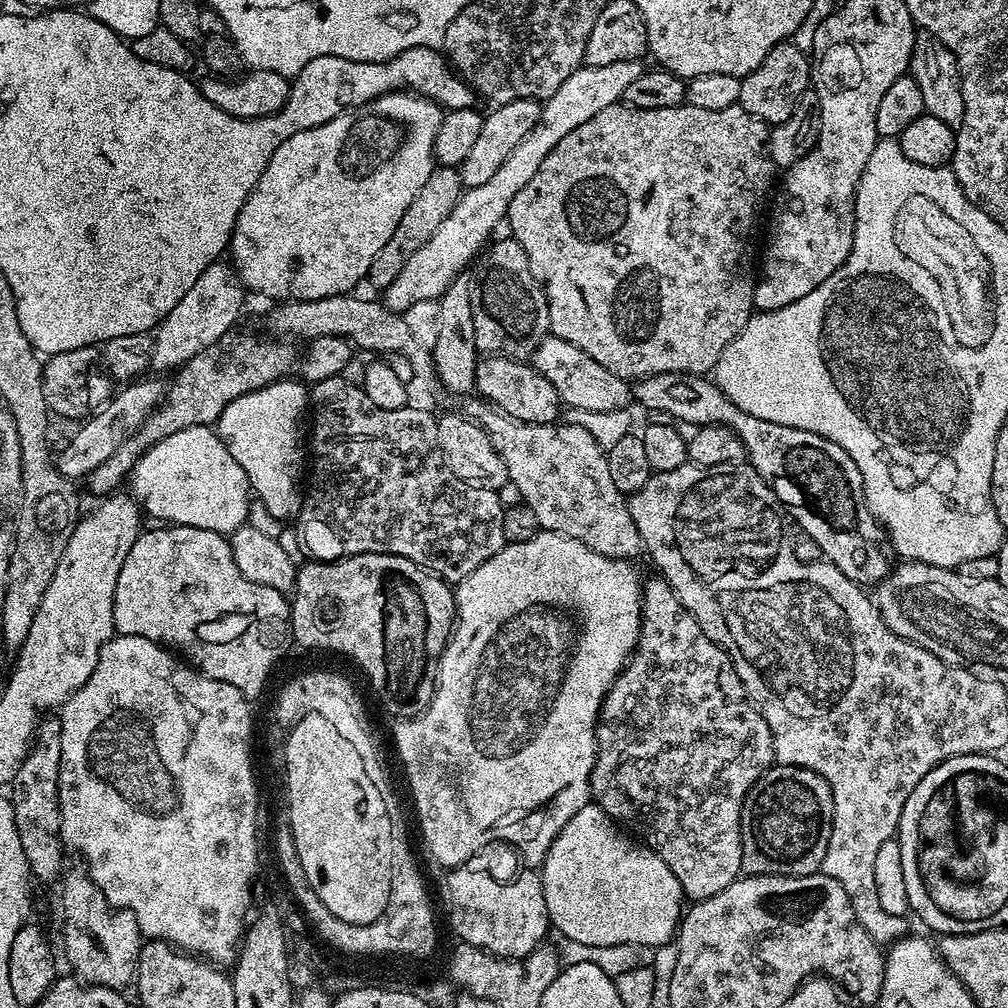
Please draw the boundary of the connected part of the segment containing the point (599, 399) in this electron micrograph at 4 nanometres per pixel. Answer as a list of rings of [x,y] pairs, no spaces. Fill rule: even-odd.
[[[545,336],[536,353],[530,357],[530,363],[548,379],[554,390],[558,390],[567,407],[569,404],[580,412],[616,412],[627,406],[628,396],[630,400],[629,381],[610,374],[610,370],[606,370],[606,366],[598,366],[590,354],[557,336]]]

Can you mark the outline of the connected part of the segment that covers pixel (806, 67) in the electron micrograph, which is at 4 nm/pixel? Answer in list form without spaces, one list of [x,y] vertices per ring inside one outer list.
[[[791,42],[779,44],[770,50],[770,54],[766,54],[766,58],[762,58],[762,66],[758,66],[758,70],[741,79],[739,105],[764,124],[781,124],[790,118],[790,114],[794,114],[794,106],[798,106],[802,94],[809,91],[811,79],[809,53]]]

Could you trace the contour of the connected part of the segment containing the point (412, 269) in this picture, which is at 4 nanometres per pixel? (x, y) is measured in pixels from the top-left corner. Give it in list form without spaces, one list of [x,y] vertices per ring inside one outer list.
[[[640,60],[613,62],[610,66],[584,64],[574,70],[574,74],[570,74],[570,78],[566,78],[566,82],[562,82],[562,86],[554,90],[552,97],[543,101],[534,130],[530,130],[530,134],[526,134],[526,138],[522,138],[522,142],[514,146],[510,158],[502,162],[498,171],[483,186],[461,191],[460,201],[456,203],[454,210],[450,210],[442,226],[438,226],[438,230],[430,234],[426,246],[418,246],[418,250],[410,254],[410,262],[402,266],[398,278],[394,278],[394,282],[383,289],[383,304],[402,314],[410,306],[414,306],[414,302],[439,300],[440,295],[462,275],[464,267],[485,251],[486,245],[493,239],[492,231],[499,224],[505,223],[514,194],[518,194],[518,190],[522,190],[522,186],[526,186],[530,178],[534,178],[534,173],[538,166],[542,166],[546,154],[550,154],[550,150],[554,150],[554,146],[558,146],[558,142],[562,142],[562,138],[566,138],[570,130],[578,130],[582,122],[590,122],[590,118],[606,110],[606,106],[621,103],[630,82],[634,82],[634,78],[638,78],[645,70],[645,65]]]

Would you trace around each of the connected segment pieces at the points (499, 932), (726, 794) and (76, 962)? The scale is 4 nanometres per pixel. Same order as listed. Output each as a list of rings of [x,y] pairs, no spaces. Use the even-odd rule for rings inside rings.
[[[488,844],[482,851],[475,852],[469,860],[451,869],[447,876],[444,900],[448,903],[448,924],[453,934],[460,936],[456,938],[463,943],[478,946],[483,952],[491,956],[502,956],[505,960],[520,960],[545,943],[544,935],[550,932],[550,921],[542,882],[511,844]]]
[[[659,574],[645,579],[642,584],[642,607],[640,609],[640,636],[636,640],[636,651],[628,657],[624,669],[616,676],[610,690],[604,695],[600,707],[600,718],[596,722],[596,761],[588,781],[592,787],[591,799],[615,823],[623,826],[633,837],[639,838],[651,848],[674,870],[674,878],[682,886],[685,897],[695,902],[705,900],[739,880],[742,873],[742,846],[740,845],[740,815],[742,802],[746,794],[758,782],[763,772],[773,767],[776,751],[772,745],[772,731],[766,726],[766,718],[756,709],[748,691],[742,686],[738,674],[734,670],[732,660],[702,630],[702,626],[684,609],[682,602],[674,594],[674,590]]]
[[[69,867],[59,885],[60,904],[64,907],[64,956],[73,968],[69,969],[85,984],[124,990],[136,979],[136,963],[142,943],[138,918],[134,918],[130,910],[113,908],[102,890],[94,886],[87,867],[79,867]]]

